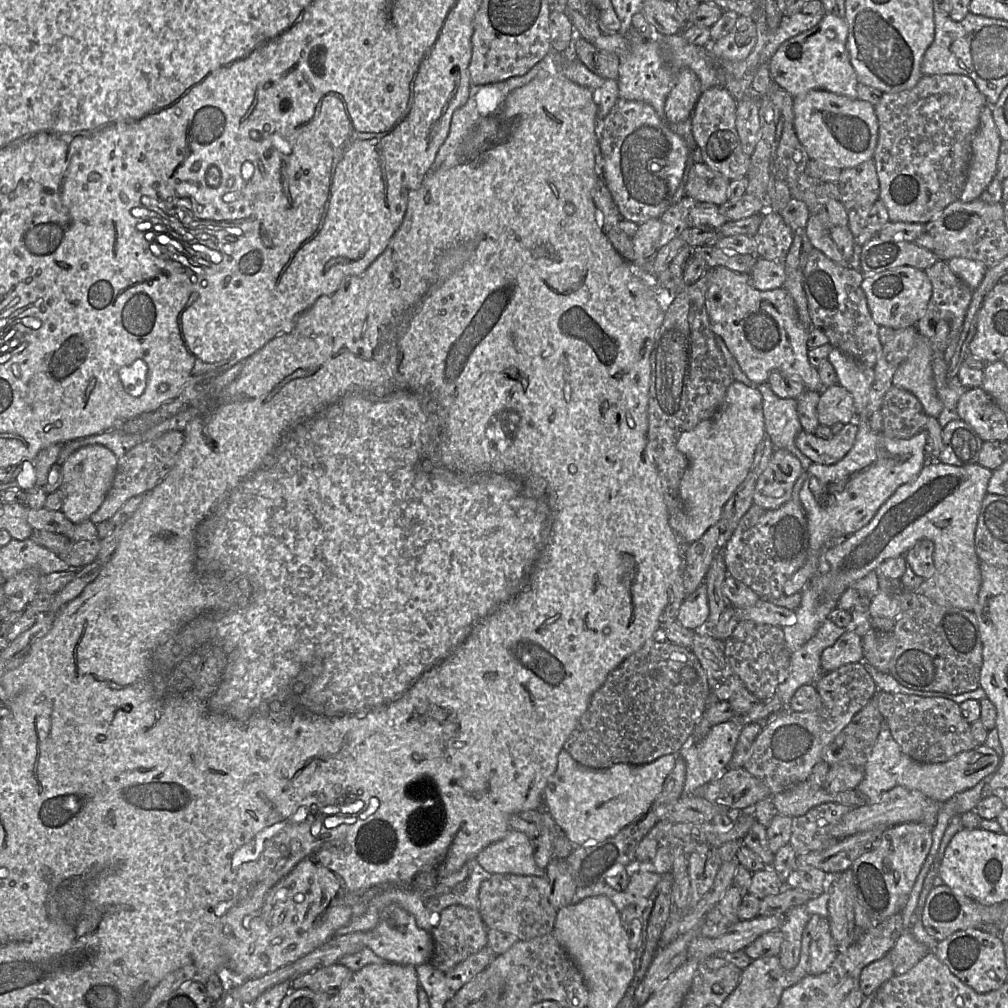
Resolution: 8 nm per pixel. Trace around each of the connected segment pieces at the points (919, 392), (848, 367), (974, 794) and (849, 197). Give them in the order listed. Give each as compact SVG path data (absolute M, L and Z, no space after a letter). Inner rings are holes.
M920 334L906 360L896 370L892 386L914 394L929 417L937 418L943 410L938 397L932 369L933 350L927 339Z
M835 347L828 359L836 371L838 384L853 396L855 418L852 422L857 425L858 432L853 447L839 462L833 465L812 462L807 470L807 478L799 497L807 518L809 547L805 563L783 587L783 593L787 596L801 592L817 571L822 547L829 539L848 537L868 524L893 493L900 486L913 481L926 465L925 446L928 435L924 430L909 439L894 439L871 429L866 405L875 377L874 368Z
M993 774L984 777L974 787L954 795L949 800L942 803L936 824L931 829L932 844L927 856L933 856L932 859L935 859L944 832L952 817L962 815L967 811L975 811L975 807L982 799L982 789L992 776Z
M874 159L843 169L837 184L840 201L847 212L848 226L855 238L866 227L870 209L879 199L879 179Z

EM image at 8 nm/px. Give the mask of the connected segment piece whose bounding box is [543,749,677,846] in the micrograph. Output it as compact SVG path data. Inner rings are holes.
M561 750L557 769L543 792L546 810L575 846L602 842L645 814L662 791L665 779L673 770L677 754L662 756L644 765L619 763L593 769L580 765Z

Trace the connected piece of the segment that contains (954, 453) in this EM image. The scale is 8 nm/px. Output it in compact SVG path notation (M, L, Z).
M958 419L942 428L943 449L938 462L952 466L976 464L983 441L964 421Z

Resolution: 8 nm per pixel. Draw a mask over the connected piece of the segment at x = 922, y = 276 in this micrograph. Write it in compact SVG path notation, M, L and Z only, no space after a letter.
M898 266L873 275L864 275L861 288L875 323L894 330L916 326L932 294L932 285L925 272L911 266Z

